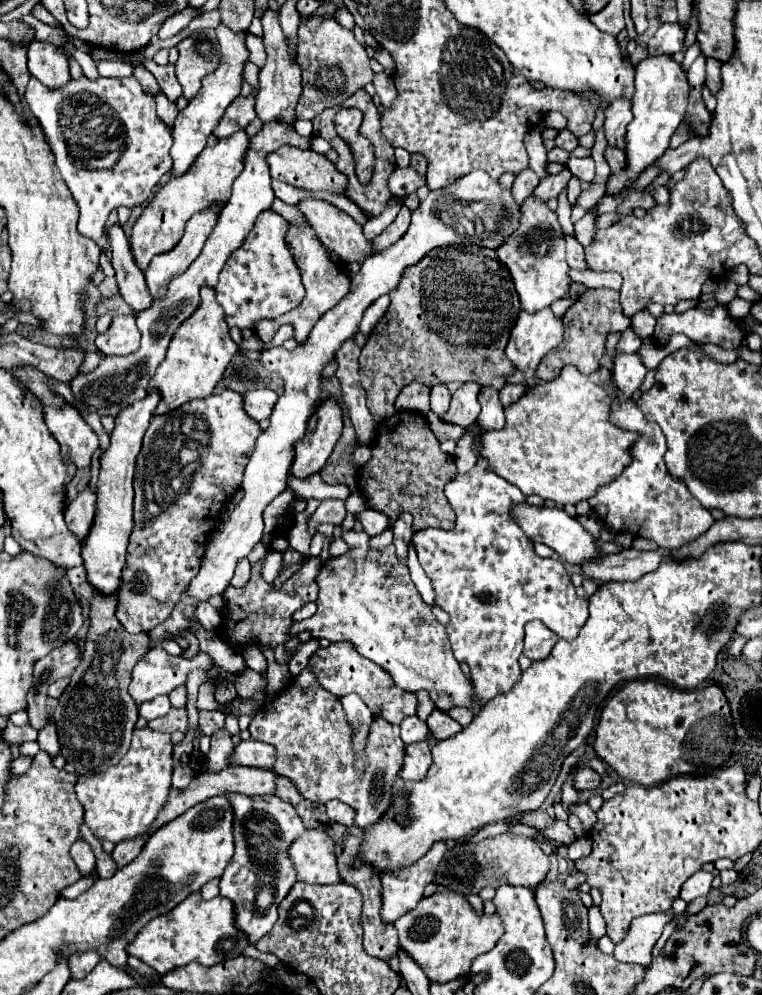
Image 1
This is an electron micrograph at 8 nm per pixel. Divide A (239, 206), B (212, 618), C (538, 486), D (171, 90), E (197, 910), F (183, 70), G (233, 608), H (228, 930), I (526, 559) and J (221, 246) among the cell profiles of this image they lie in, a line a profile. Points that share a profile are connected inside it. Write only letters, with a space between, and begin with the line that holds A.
A J
B
C
D
E H
F
G
I

